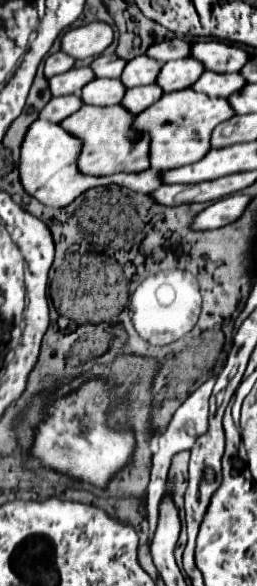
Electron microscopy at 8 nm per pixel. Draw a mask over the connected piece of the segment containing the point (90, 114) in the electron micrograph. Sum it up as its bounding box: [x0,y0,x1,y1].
[61,104,149,176]

